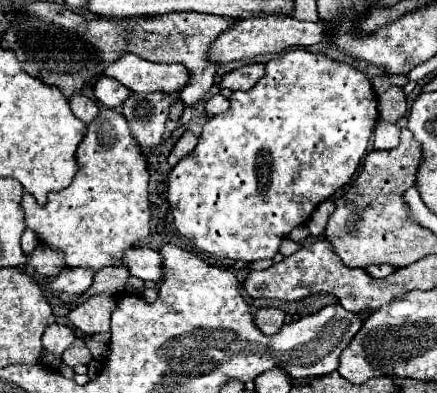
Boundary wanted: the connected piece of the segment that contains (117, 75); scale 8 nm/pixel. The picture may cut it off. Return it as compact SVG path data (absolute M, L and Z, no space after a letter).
M121 54L111 62L105 76L119 80L131 92L175 92L189 82L189 70L183 64L159 64L135 54Z

